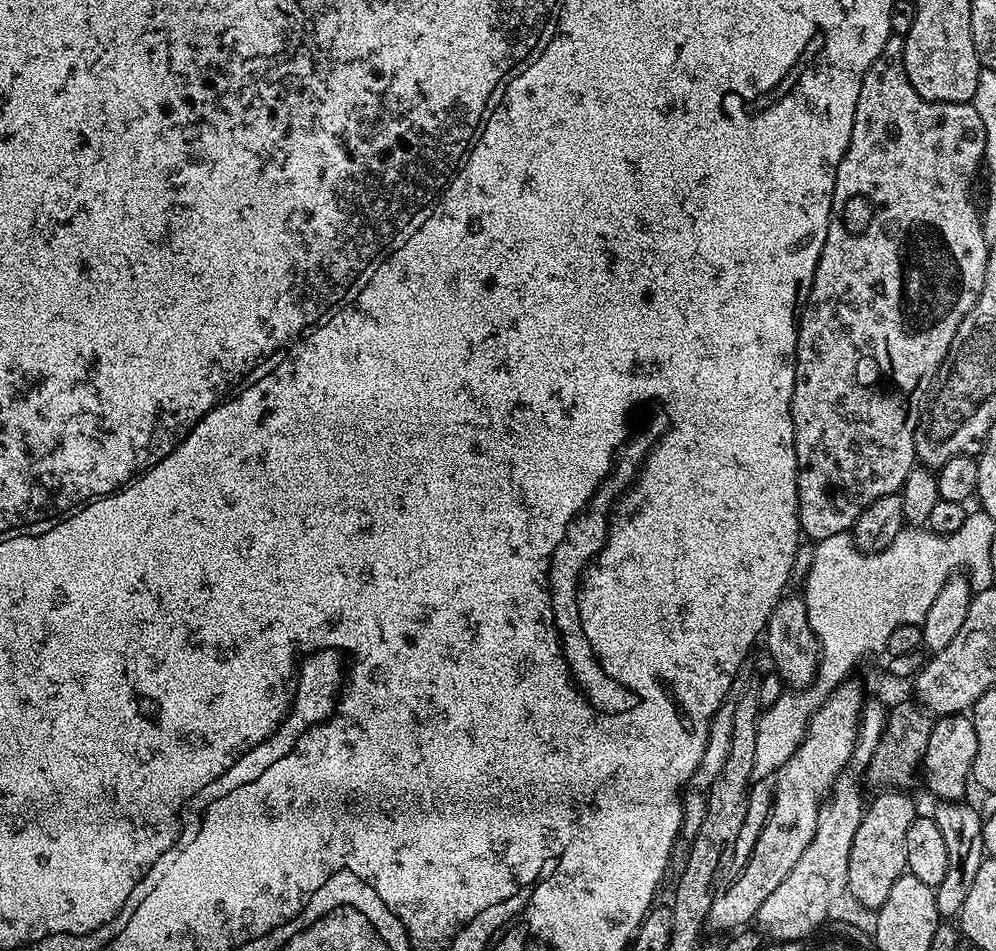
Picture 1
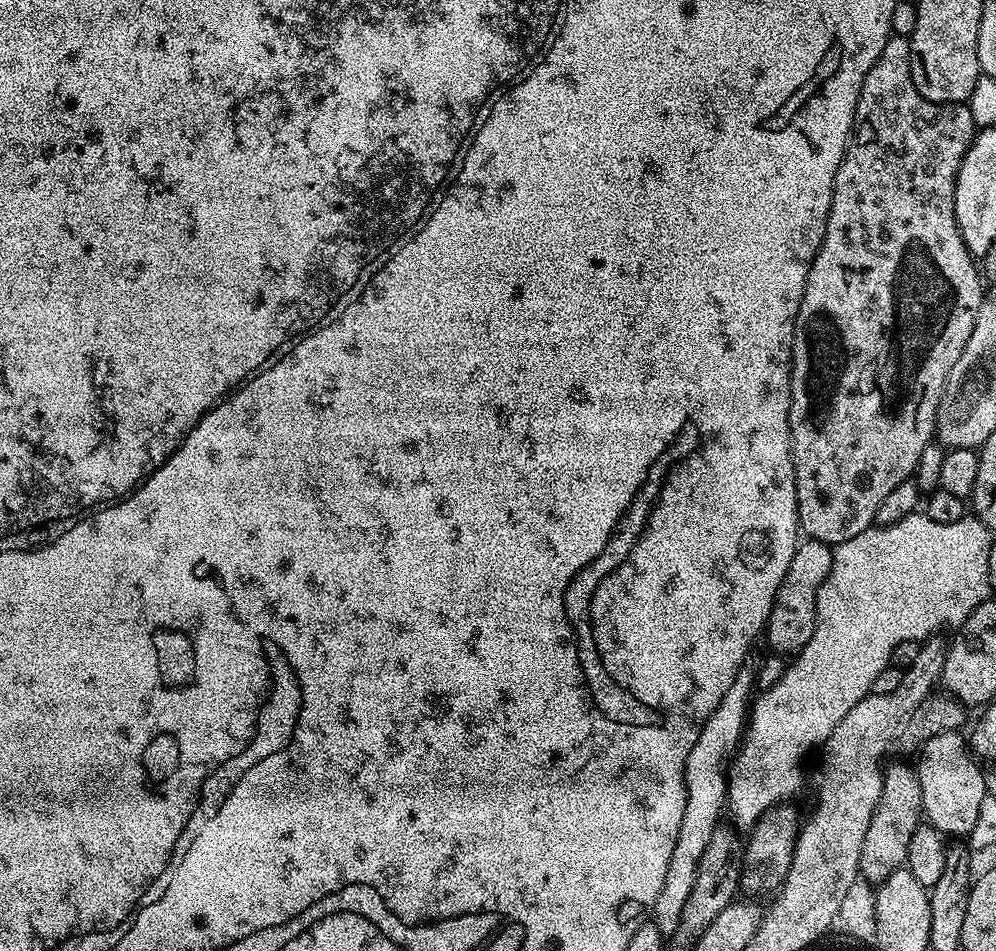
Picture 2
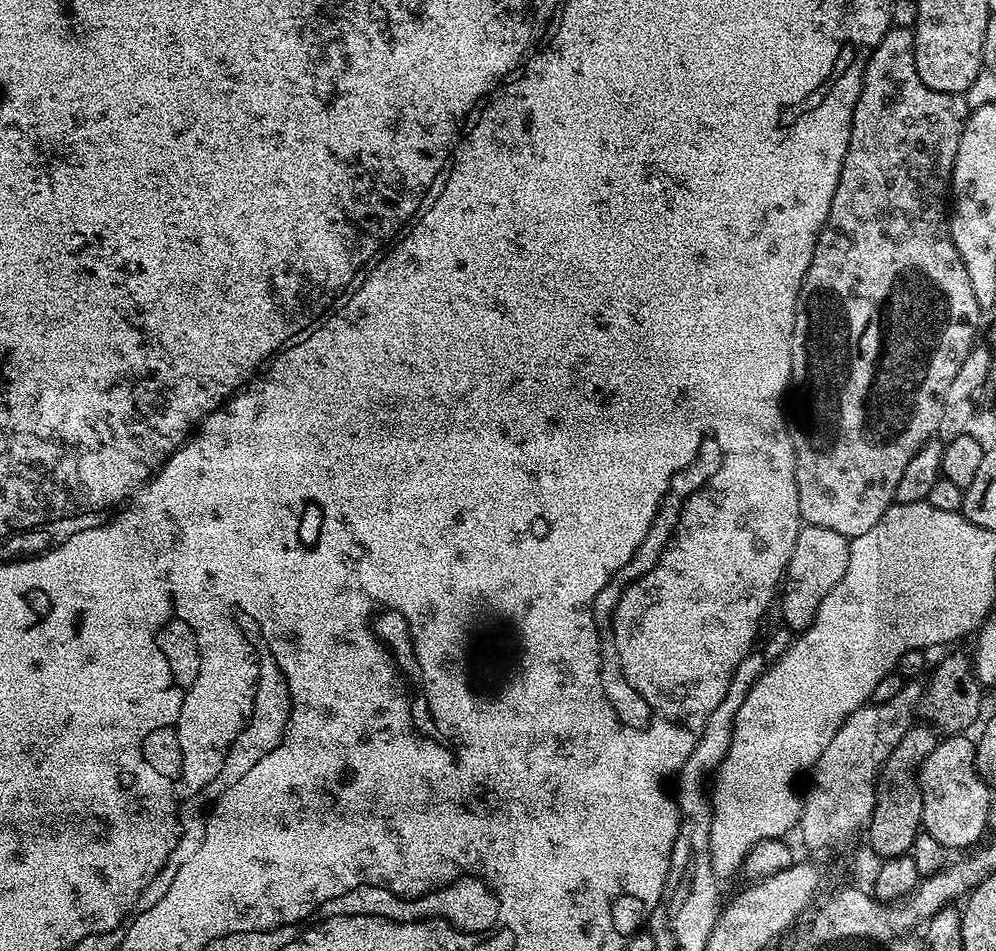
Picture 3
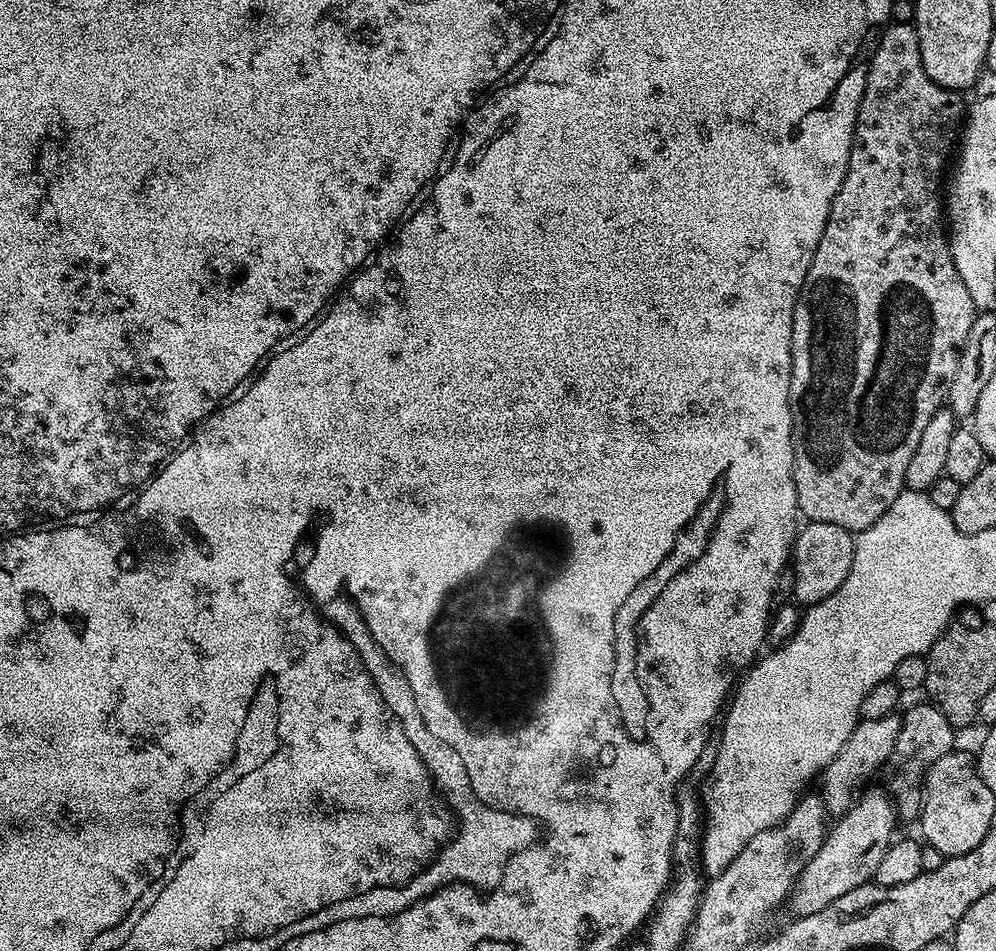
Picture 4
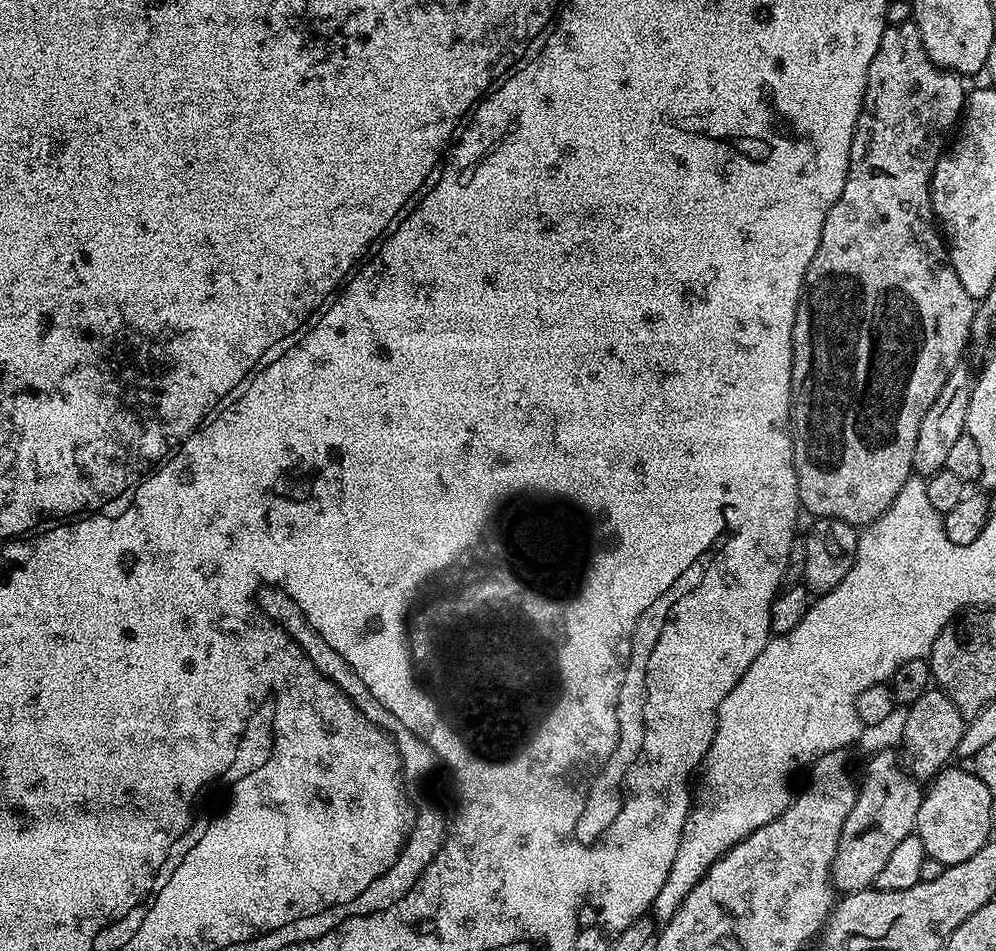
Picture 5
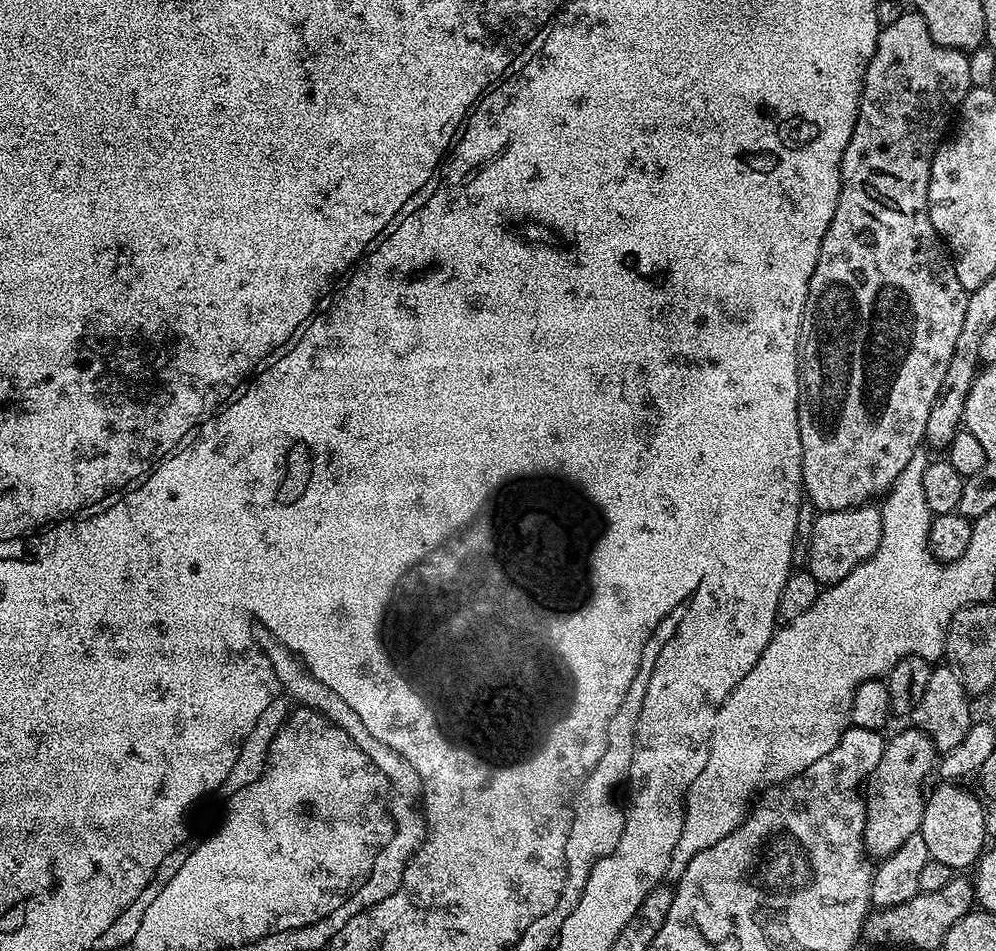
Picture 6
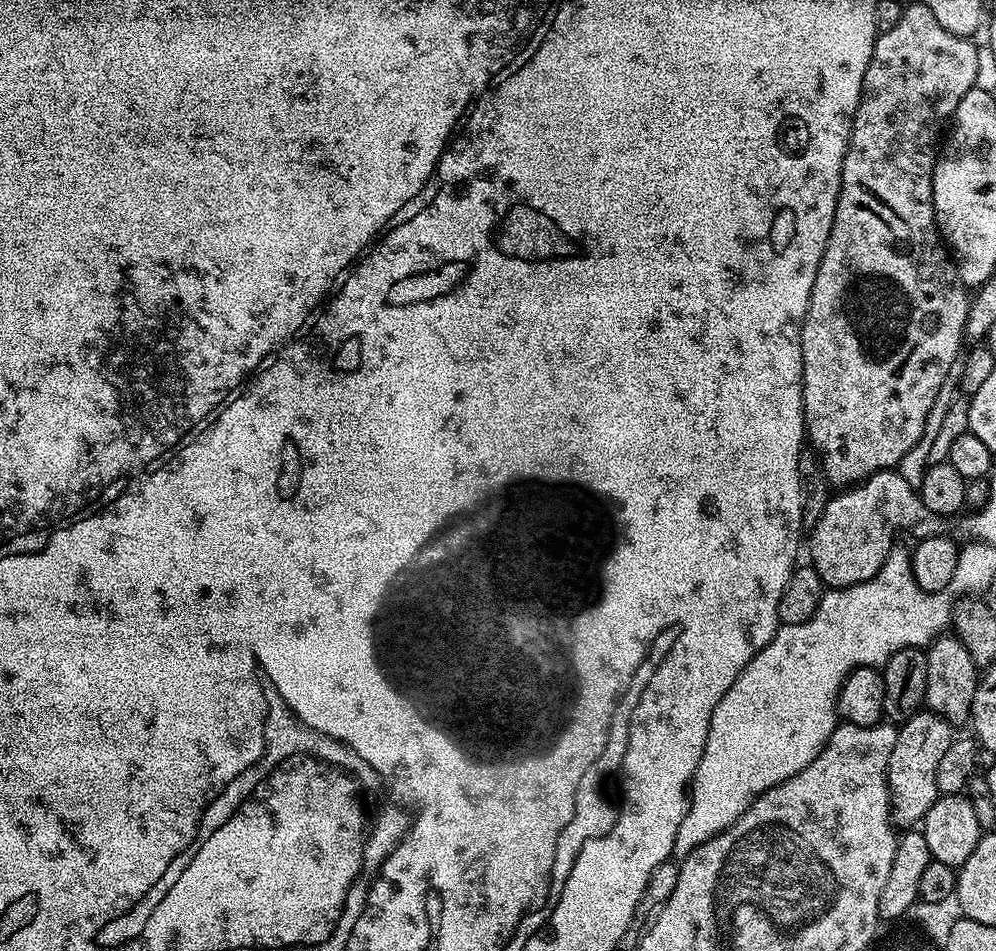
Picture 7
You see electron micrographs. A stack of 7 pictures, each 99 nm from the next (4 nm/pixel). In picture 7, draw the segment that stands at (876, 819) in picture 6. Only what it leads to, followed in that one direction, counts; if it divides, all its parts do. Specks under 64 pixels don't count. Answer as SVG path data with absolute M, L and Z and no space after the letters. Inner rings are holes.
M921 710L899 725L894 754L888 767L888 799L892 805L892 818L900 826L916 826L934 806L938 795L936 779L938 778L938 762L950 750L954 739L953 725L937 712Z

